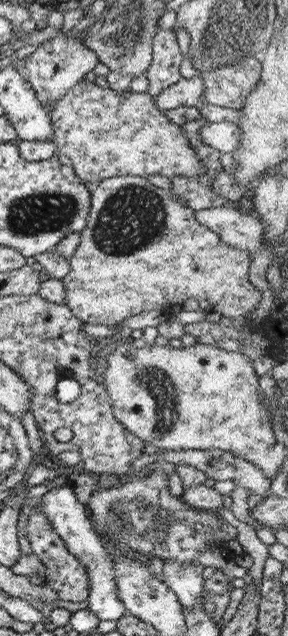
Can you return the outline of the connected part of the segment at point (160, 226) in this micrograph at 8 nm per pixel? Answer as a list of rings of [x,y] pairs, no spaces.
[[[118,176],[105,178],[101,182],[90,186],[90,209],[88,212],[86,225],[79,232],[79,244],[70,256],[71,270],[62,278],[65,289],[64,304],[83,323],[101,324],[101,326],[113,326],[129,316],[141,314],[149,310],[160,310],[167,312],[178,309],[183,300],[195,298],[197,301],[208,300],[213,311],[226,318],[243,316],[257,306],[260,300],[260,291],[251,285],[248,270],[250,267],[250,254],[243,249],[238,249],[225,244],[214,232],[201,226],[194,217],[194,210],[185,207],[171,197],[168,190],[155,188],[149,184],[145,177],[139,176]]]

